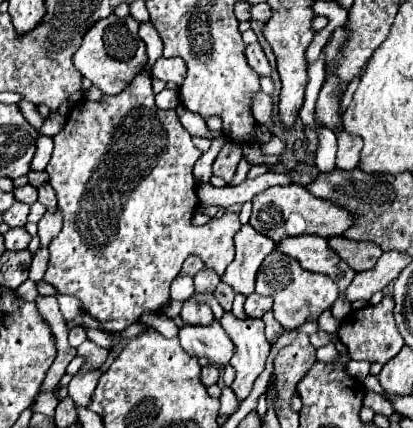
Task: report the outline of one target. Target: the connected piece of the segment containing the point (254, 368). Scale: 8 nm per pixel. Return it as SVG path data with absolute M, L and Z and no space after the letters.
M224 312L218 322L234 340L236 350L230 364L236 370L236 380L232 384L232 390L236 392L238 400L244 400L250 394L254 380L264 370L264 362L270 352L270 344L264 336L264 322L260 318L240 320L232 312Z

